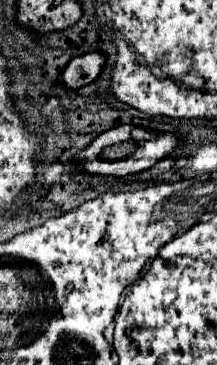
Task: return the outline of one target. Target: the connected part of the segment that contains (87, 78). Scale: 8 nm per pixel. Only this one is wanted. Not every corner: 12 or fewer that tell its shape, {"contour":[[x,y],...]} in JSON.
{"contour":[[93,50],[73,58],[59,80],[69,88],[95,82],[107,56]]}

